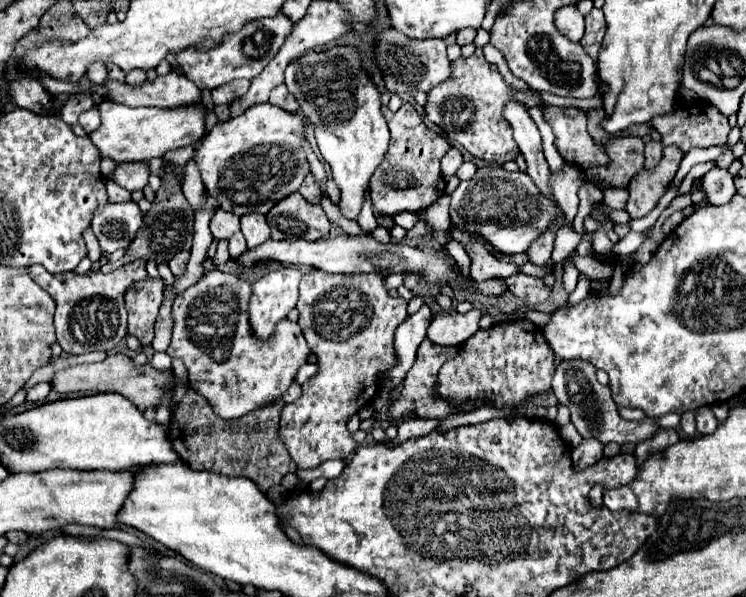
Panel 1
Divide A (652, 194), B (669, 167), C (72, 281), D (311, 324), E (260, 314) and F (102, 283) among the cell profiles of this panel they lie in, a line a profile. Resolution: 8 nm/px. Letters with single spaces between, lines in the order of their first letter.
A B
C F
D
E

